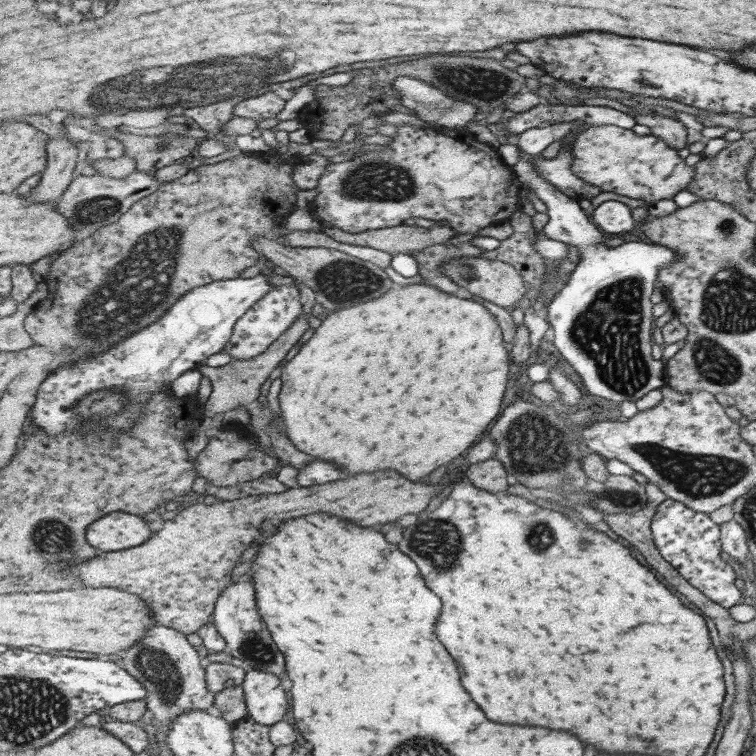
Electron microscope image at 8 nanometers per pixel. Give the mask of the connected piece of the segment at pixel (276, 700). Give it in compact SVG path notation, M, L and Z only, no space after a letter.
M250 670L242 684L249 716L258 724L273 726L283 721L289 698L283 680L272 672Z

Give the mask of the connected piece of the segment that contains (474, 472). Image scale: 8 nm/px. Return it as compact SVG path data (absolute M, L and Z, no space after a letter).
M490 458L485 462L464 465L464 478L477 488L493 493L504 494L507 490L507 476L505 465L497 458Z

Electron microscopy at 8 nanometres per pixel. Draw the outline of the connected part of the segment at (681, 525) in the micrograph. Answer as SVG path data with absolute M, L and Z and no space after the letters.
M667 497L662 501L652 520L652 535L656 547L659 549L661 558L664 558L682 577L687 580L687 583L701 594L709 598L709 600L719 604L723 609L729 609L739 602L740 590L735 585L735 572L731 567L731 562L724 562L719 557L721 552L720 534L718 524L711 522L708 514L704 512L695 512L687 508L681 502L674 501Z

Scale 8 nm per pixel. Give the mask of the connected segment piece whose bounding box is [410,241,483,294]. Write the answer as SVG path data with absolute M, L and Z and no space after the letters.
M473 242L453 245L450 243L435 244L425 248L419 253L412 253L419 262L419 274L423 278L423 283L427 283L437 290L453 294L460 291L460 287L451 281L445 274L437 272L444 262L450 258L458 256L483 256L482 249L473 245Z

